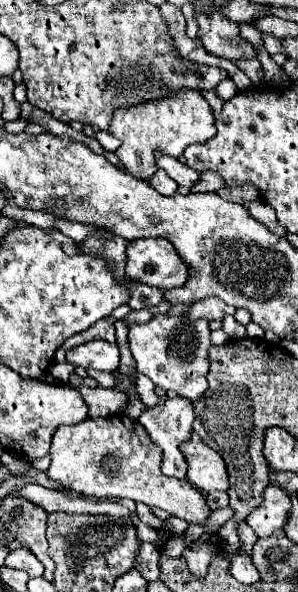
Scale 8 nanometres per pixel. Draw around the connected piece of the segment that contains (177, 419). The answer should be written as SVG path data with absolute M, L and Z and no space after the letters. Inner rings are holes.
M169 397L163 405L159 407L149 407L143 411L143 415L139 417L139 423L145 427L145 431L149 433L151 441L157 443L157 447L161 447L163 451L163 461L161 461L161 471L163 475L169 477L177 477L177 479L185 479L187 473L187 463L183 453L179 451L179 445L189 441L191 437L191 423L193 423L195 415L193 415L193 405L189 399L185 397Z

